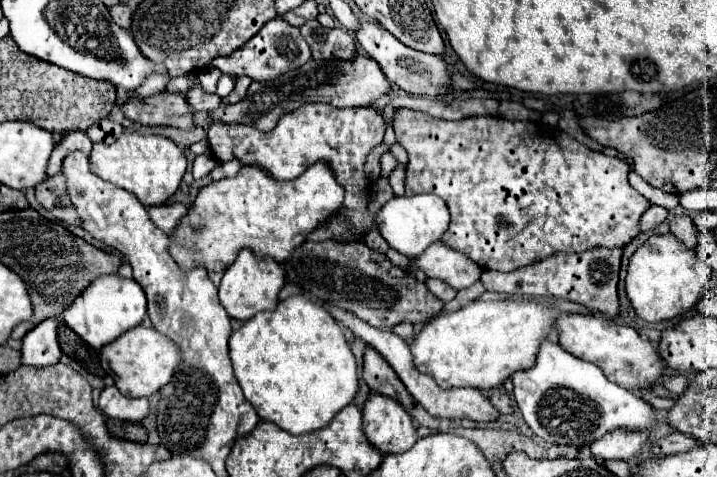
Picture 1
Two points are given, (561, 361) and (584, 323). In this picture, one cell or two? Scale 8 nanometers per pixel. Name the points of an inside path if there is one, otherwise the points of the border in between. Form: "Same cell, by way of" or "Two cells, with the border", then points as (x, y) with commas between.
Two cells, with the border (556, 341), (569, 354), (573, 354), (573, 356), (585, 360), (585, 362), (592, 362), (595, 366), (598, 366), (611, 382), (636, 392)

